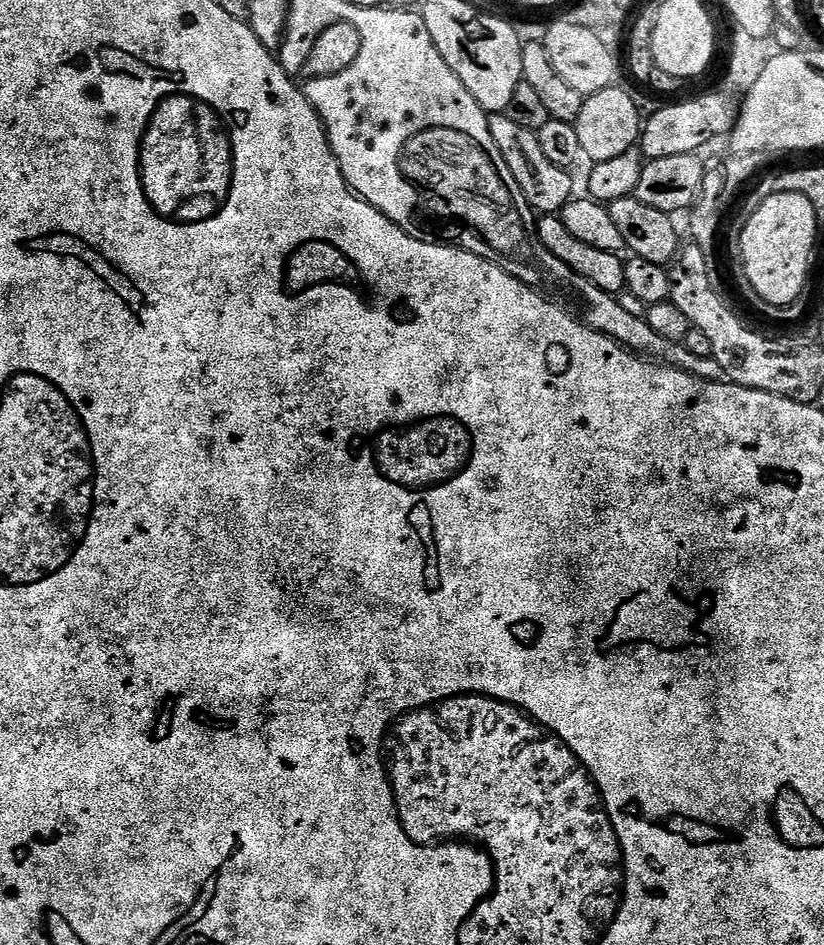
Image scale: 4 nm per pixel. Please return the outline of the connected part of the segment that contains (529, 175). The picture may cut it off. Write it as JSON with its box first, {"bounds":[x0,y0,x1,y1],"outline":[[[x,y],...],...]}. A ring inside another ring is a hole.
{"bounds":[488,114,574,214],"outline":[[[506,114],[489,115],[488,125],[490,138],[494,138],[494,146],[498,146],[502,158],[506,158],[506,166],[510,166],[510,174],[514,174],[514,182],[518,182],[528,205],[540,214],[556,214],[565,208],[574,196],[573,173],[554,166],[554,162],[546,158],[539,135],[526,130],[526,126],[518,126],[518,122]]]}

